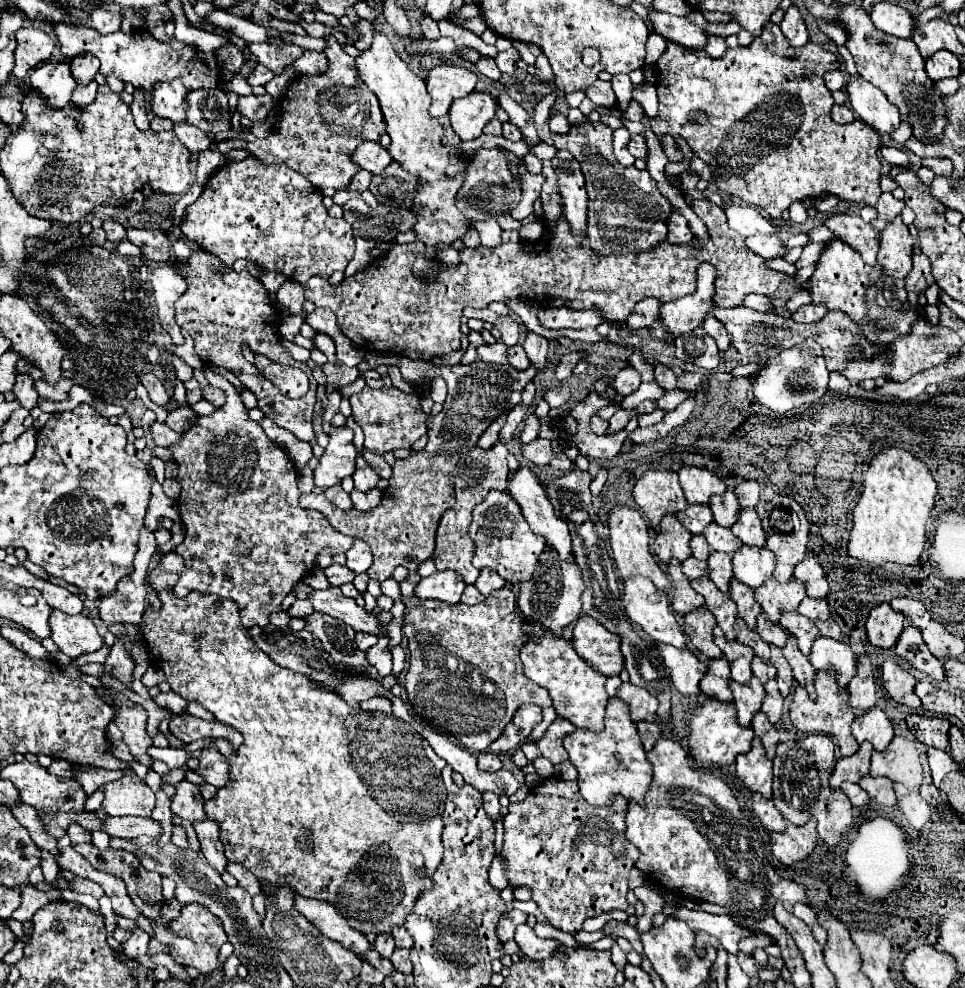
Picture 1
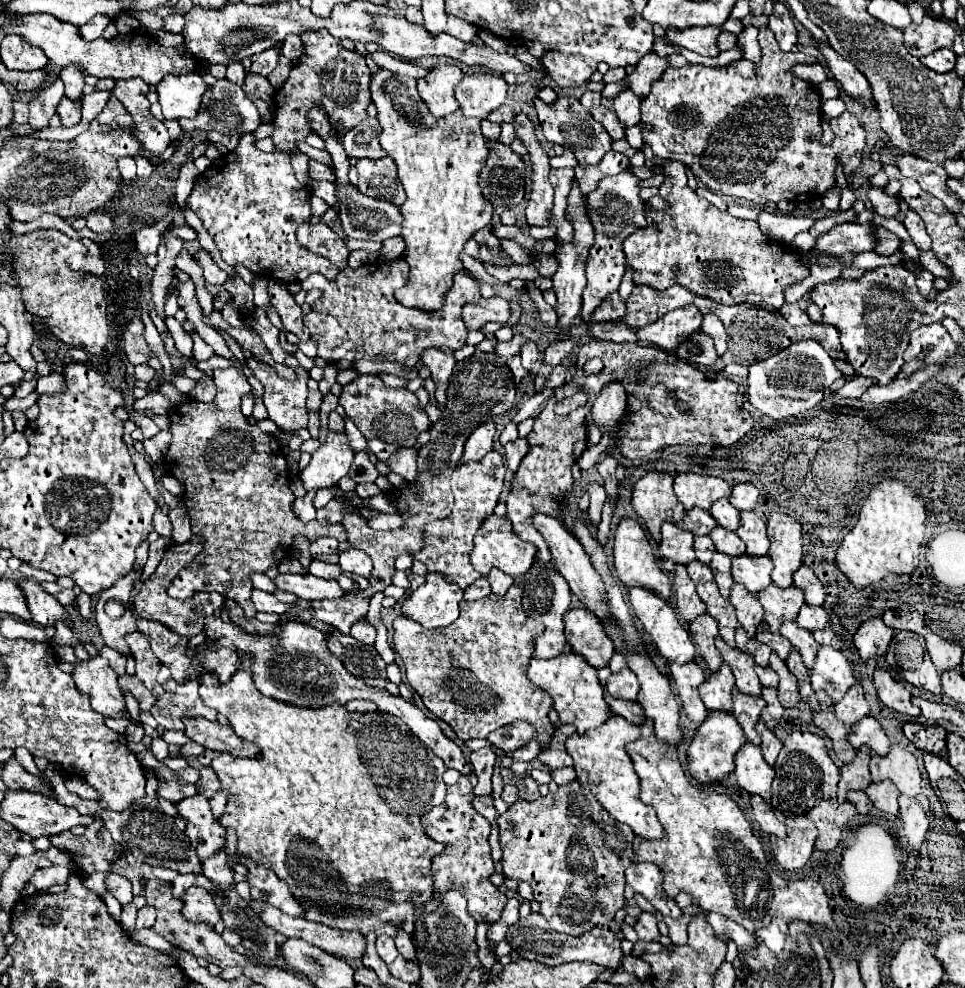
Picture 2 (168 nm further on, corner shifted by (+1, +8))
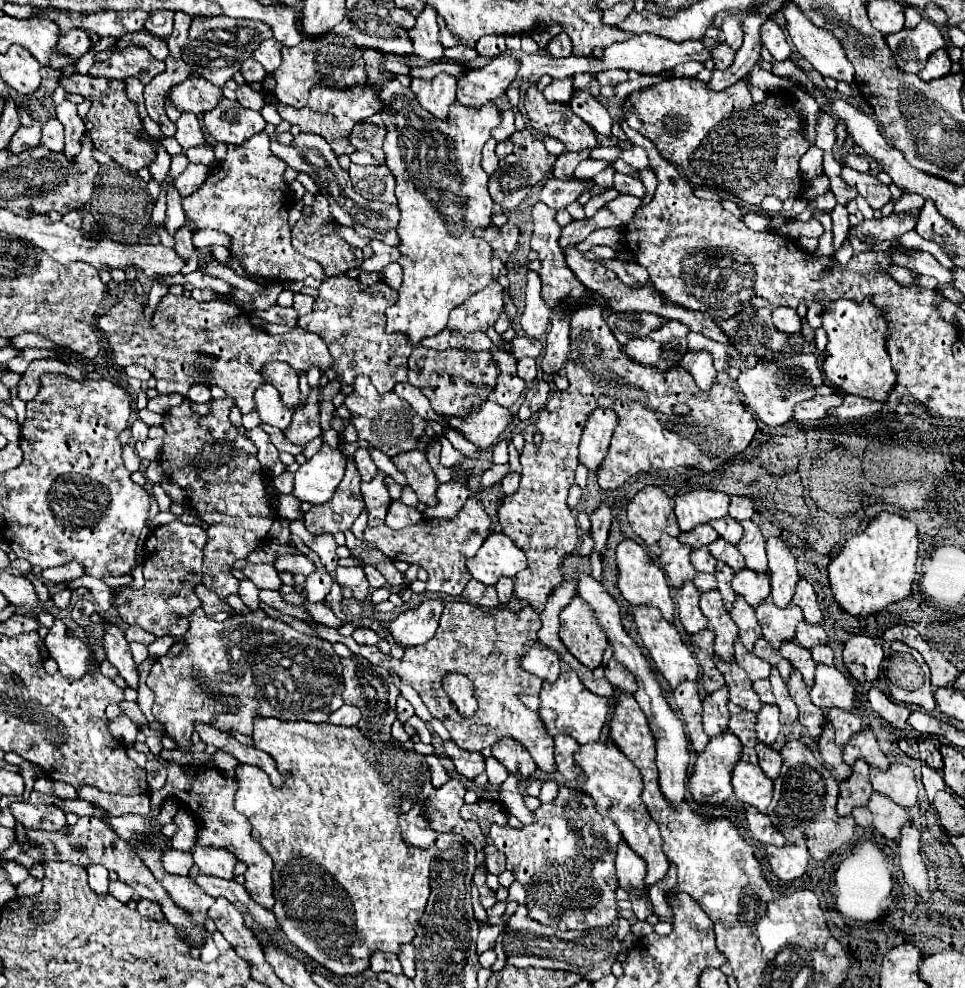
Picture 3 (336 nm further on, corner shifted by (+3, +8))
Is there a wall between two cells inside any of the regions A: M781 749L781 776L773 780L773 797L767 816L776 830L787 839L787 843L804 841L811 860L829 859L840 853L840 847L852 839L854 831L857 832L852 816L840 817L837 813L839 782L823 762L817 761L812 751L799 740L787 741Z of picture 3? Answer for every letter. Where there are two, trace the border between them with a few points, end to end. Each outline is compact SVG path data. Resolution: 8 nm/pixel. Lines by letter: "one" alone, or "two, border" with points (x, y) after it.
A: one

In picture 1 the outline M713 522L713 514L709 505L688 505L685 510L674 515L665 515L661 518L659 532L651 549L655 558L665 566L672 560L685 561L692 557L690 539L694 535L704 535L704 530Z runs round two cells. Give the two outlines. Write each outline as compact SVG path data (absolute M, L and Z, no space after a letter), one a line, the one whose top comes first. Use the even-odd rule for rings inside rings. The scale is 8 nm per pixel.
M688 505L685 510L675 514L682 527L694 535L704 535L704 530L713 522L709 505Z
M665 515L661 518L659 532L651 549L663 566L672 560L682 562L692 557L690 539L692 533L682 527L677 517Z

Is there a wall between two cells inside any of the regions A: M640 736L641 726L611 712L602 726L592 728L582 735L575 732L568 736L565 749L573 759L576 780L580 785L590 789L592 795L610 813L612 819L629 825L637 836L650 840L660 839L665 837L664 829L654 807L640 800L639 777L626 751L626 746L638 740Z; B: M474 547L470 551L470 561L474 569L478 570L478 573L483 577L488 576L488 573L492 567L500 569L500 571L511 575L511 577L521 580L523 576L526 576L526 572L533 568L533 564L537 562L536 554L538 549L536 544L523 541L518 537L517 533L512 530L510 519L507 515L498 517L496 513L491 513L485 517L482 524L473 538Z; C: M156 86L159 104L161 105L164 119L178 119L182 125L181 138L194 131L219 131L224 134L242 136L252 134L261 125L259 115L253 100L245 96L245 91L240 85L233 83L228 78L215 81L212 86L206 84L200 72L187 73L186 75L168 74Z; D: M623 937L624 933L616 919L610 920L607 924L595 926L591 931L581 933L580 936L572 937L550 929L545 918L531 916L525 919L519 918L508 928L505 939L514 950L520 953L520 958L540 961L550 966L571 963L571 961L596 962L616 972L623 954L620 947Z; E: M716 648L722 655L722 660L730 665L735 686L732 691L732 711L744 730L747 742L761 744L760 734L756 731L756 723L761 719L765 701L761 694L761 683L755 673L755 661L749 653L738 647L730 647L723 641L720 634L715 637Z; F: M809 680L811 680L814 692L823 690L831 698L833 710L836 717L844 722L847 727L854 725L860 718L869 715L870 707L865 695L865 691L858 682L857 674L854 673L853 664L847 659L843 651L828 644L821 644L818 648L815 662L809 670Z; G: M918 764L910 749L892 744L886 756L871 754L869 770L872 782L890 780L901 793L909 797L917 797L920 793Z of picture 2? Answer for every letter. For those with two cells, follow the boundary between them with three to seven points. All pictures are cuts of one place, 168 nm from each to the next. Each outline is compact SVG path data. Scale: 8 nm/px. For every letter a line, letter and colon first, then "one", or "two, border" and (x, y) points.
A: one
B: one
C: two, border (209, 86), (200, 97), (200, 103), (195, 115), (183, 118)
D: one
E: two, border (734, 686), (749, 694), (761, 694)
F: two, border (857, 682), (852, 684), (843, 696), (833, 704)
G: one

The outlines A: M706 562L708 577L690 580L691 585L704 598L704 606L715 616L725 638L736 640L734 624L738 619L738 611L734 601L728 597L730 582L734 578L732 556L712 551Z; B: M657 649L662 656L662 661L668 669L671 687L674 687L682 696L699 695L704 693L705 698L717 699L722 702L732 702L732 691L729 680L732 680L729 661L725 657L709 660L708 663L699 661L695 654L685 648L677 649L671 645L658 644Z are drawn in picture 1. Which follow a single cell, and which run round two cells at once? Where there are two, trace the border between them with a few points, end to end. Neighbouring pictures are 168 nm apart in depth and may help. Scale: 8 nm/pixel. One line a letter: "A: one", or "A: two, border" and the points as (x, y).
A: two, border (708, 575), (708, 578), (727, 595)
B: two, border (707, 663), (707, 668), (699, 681), (698, 687), (700, 691)

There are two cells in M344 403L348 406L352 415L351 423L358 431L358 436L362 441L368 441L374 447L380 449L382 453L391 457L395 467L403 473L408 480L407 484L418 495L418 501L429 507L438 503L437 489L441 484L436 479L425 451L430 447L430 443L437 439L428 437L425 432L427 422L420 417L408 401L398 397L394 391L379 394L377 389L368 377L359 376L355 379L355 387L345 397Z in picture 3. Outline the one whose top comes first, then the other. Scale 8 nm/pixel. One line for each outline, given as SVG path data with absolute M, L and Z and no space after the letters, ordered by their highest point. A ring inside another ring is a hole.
M356 377L355 387L349 396L345 397L344 403L350 410L351 423L358 431L360 440L368 441L388 457L394 457L405 451L426 451L430 443L437 441L436 438L428 437L424 433L427 422L410 407L408 401L398 397L393 390L379 394L368 377Z
M412 450L391 457L391 461L406 476L408 486L418 495L418 501L431 507L438 503L437 489L441 483L426 458L425 451Z

